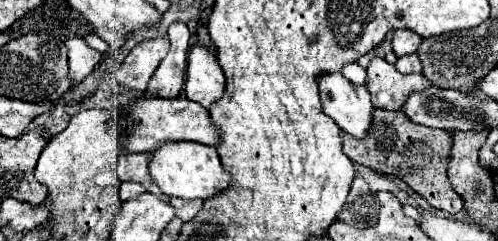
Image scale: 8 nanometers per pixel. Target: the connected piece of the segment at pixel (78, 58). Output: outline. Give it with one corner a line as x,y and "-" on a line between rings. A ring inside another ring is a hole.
79,36
69,38
65,44
69,48
69,80
73,84
79,84
99,66
101,54
89,48
87,42

